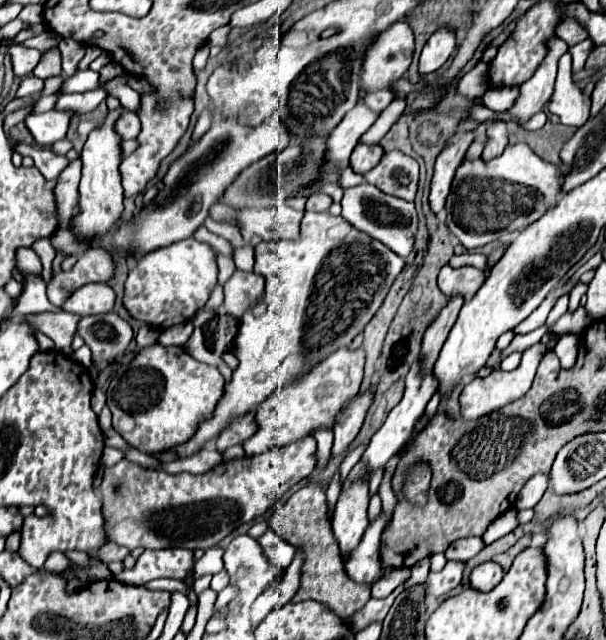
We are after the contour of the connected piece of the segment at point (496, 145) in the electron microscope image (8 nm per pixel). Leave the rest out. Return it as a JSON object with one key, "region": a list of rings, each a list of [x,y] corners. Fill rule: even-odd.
{"region":[[[502,122],[492,124],[492,128],[488,128],[488,136],[490,136],[490,140],[482,152],[484,160],[492,160],[492,158],[500,156],[500,152],[504,152],[504,148],[508,146],[508,130]]]}

